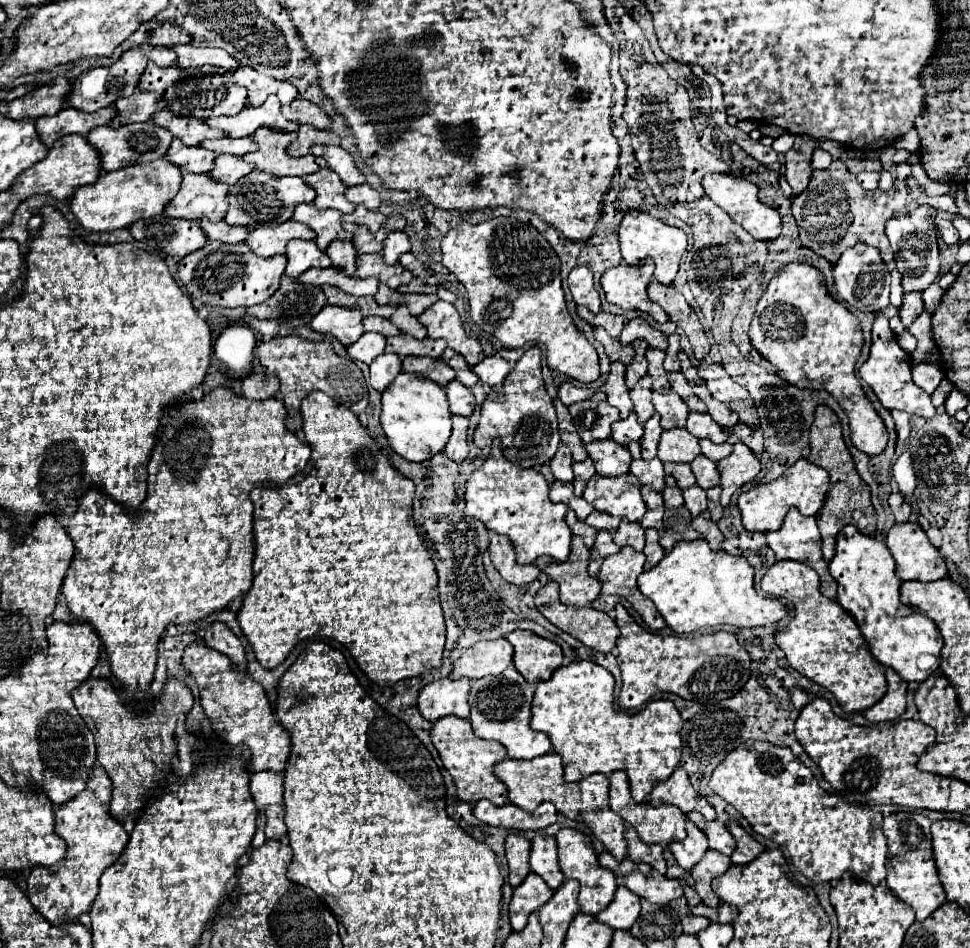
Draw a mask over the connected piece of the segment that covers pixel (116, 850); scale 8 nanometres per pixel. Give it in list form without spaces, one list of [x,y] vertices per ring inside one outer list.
[[[95,766],[93,772],[89,772],[87,788],[73,796],[69,804],[55,808],[55,832],[67,844],[65,860],[51,868],[37,866],[27,878],[27,896],[31,904],[55,926],[77,920],[83,912],[91,910],[91,904],[99,892],[101,874],[111,864],[115,864],[125,844],[129,842],[129,834],[125,832],[123,824],[119,820],[113,820],[113,816],[109,814],[109,800],[111,780],[101,766]]]

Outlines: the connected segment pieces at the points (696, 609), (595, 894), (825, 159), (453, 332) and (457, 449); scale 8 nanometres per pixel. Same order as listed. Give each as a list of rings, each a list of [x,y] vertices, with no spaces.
[[[705,540],[677,542],[657,566],[637,578],[637,586],[643,596],[655,602],[667,626],[677,634],[689,634],[719,624],[733,624],[737,628],[769,626],[787,614],[787,608],[779,600],[755,592],[753,566],[743,556],[733,556],[723,550],[715,552]]]
[[[563,828],[555,834],[557,838],[557,844],[559,844],[559,866],[561,866],[561,872],[565,874],[565,878],[575,878],[579,880],[581,884],[581,892],[579,892],[579,906],[581,906],[581,912],[585,914],[599,914],[603,908],[609,906],[609,902],[613,900],[615,896],[615,890],[617,890],[617,880],[615,880],[615,874],[607,868],[603,868],[593,852],[593,844],[591,844],[591,838],[579,830],[573,830],[573,828]]]
[[[817,148],[815,152],[813,152],[813,168],[815,170],[823,170],[823,168],[829,168],[829,164],[833,162],[833,158],[831,158],[831,154],[829,152],[825,152],[825,150],[821,150],[821,148]]]
[[[439,300],[429,310],[425,310],[419,318],[421,318],[421,324],[427,328],[429,338],[447,340],[449,348],[461,354],[469,366],[475,366],[479,362],[481,344],[475,338],[465,334],[459,312],[453,304]]]
[[[453,416],[453,434],[445,446],[447,458],[453,462],[461,462],[469,456],[469,444],[467,444],[467,424],[469,420],[463,416]]]

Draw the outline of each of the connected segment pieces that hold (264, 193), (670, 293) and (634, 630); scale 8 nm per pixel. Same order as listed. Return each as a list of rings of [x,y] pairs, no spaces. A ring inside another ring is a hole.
[[[251,172],[243,180],[231,186],[229,194],[229,212],[225,222],[231,226],[247,226],[247,228],[261,228],[261,226],[277,226],[287,222],[297,204],[309,204],[315,200],[315,190],[303,178],[279,178],[265,172]]]
[[[653,280],[647,290],[649,290],[649,298],[653,302],[657,302],[669,314],[669,320],[675,322],[685,332],[685,336],[689,338],[689,342],[693,346],[695,358],[703,360],[709,352],[709,342],[707,342],[707,336],[701,328],[701,322],[699,322],[697,314],[685,302],[683,294],[679,294],[673,286],[665,286],[657,280]]]
[[[623,604],[615,606],[615,622],[621,630],[617,640],[619,668],[623,688],[619,706],[623,710],[639,708],[657,692],[673,692],[685,700],[717,702],[735,696],[751,676],[751,658],[737,642],[735,634],[689,634],[689,636],[661,636],[639,626]]]

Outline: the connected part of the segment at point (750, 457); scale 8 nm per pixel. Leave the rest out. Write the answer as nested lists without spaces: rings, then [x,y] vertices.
[[[737,442],[733,444],[733,452],[717,462],[717,468],[721,472],[721,504],[729,506],[733,492],[751,482],[759,474],[761,464],[759,458],[743,442]]]

